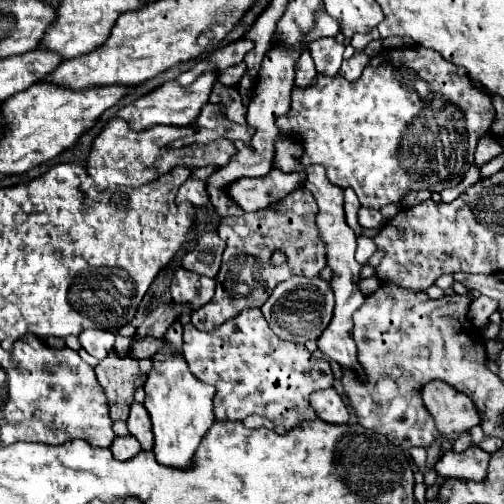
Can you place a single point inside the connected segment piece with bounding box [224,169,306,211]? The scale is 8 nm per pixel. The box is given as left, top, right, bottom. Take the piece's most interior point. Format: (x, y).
(251, 194)

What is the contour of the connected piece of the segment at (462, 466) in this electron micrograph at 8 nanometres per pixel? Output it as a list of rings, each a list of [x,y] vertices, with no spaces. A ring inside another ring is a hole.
[[[478,445],[456,453],[454,449],[448,449],[438,463],[434,465],[436,473],[440,477],[456,477],[456,479],[472,479],[482,481],[486,477],[486,467],[490,461],[490,453],[480,449]]]

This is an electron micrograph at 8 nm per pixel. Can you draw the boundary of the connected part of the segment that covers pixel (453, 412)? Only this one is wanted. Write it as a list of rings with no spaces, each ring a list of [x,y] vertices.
[[[430,381],[418,393],[442,435],[462,435],[480,423],[478,411],[470,397],[444,381]]]

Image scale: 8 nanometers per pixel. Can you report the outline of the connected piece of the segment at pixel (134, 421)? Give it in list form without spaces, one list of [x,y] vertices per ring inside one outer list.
[[[132,403],[130,405],[130,415],[128,415],[128,431],[140,441],[144,451],[152,451],[152,443],[154,443],[154,435],[152,435],[152,423],[150,423],[150,415],[144,409],[144,405],[140,403]]]

